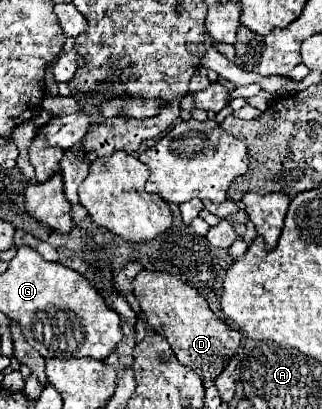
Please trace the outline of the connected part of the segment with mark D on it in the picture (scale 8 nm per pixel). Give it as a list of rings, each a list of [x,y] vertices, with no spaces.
[[[142,270],[134,282],[134,296],[142,308],[142,316],[146,322],[162,334],[176,358],[190,366],[202,380],[214,380],[226,366],[226,362],[234,356],[242,336],[238,330],[226,326],[206,304],[206,298],[198,294],[192,286],[178,280],[166,272]]]

